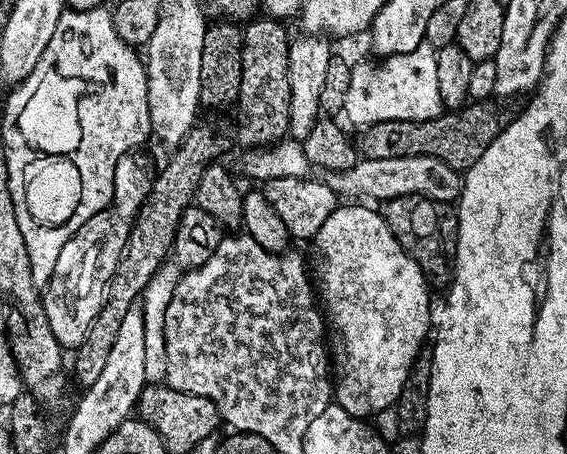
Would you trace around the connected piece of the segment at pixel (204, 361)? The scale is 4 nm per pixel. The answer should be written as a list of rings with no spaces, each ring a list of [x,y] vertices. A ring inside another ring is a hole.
[[[248,235],[222,236],[219,247],[215,247],[215,255],[211,255],[211,259],[207,259],[207,263],[203,263],[197,269],[182,272],[178,286],[175,287],[174,297],[171,299],[170,306],[167,307],[165,323],[166,375],[163,380],[164,384],[170,385],[175,391],[181,391],[181,387],[185,387],[185,391],[188,393],[203,395],[207,399],[211,399],[211,403],[215,403],[215,407],[219,407],[222,422],[226,426],[233,425],[229,427],[242,433],[253,433],[257,430],[257,403],[255,403],[257,401],[257,397],[255,397],[257,395],[257,375],[287,375],[287,367],[297,367],[297,365],[301,367],[303,363],[307,363],[307,367],[309,365],[315,367],[315,365],[321,365],[321,361],[331,361],[330,351],[325,350],[327,321],[319,308],[319,301],[315,296],[314,282],[313,285],[309,282],[309,273],[305,270],[304,259],[293,252],[286,252],[284,255],[272,253]]]

